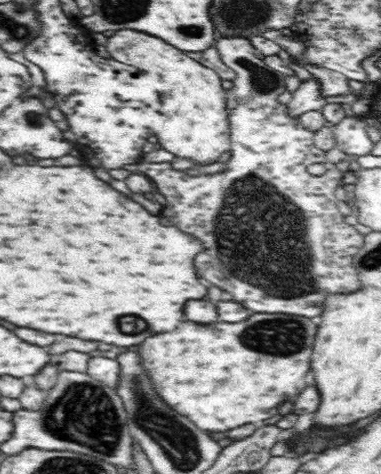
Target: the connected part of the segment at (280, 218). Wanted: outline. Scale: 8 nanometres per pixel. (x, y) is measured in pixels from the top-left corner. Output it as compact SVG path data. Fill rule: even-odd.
M217 35L216 43L214 47L218 50L221 60L236 74L235 80L233 80L233 88L226 90L227 95L227 110L229 113L230 122L230 150L232 157L225 164L225 168L221 172L215 172L215 174L206 173L205 175L191 177L186 175L184 171L178 171L171 167L167 162L141 162L137 166L139 172L143 172L145 176L149 176L161 194L165 194L167 198L167 204L161 212L161 222L165 222L165 226L175 226L179 228L179 232L183 234L189 234L197 238L201 244L203 244L203 252L195 258L195 266L197 266L197 274L207 278L209 282L221 286L223 290L231 292L233 298L237 300L237 278L265 290L269 296L273 298L281 298L285 302L277 302L273 306L259 306L259 308L249 308L254 313L259 314L290 314L291 316L305 317L315 319L321 314L321 309L324 303L324 298L330 294L347 294L353 291L359 290L362 287L358 274L354 266L349 266L351 260L349 256L341 256L339 252L333 252L333 248L325 248L325 244L337 244L339 246L361 246L362 236L361 232L358 232L351 224L345 222L343 214L337 207L337 198L335 197L335 190L337 190L339 184L343 180L343 173L339 168L335 167L334 163L330 163L326 159L326 152L317 148L314 143L315 133L312 130L305 128L298 117L293 117L293 114L289 113L289 105L285 105L285 102L281 102L281 92L287 90L288 71L283 69L272 69L266 66L264 59L255 53L256 48L252 45L249 37L241 35ZM315 164L321 164L325 168L323 174L315 175L309 172L309 166L315 166Z

